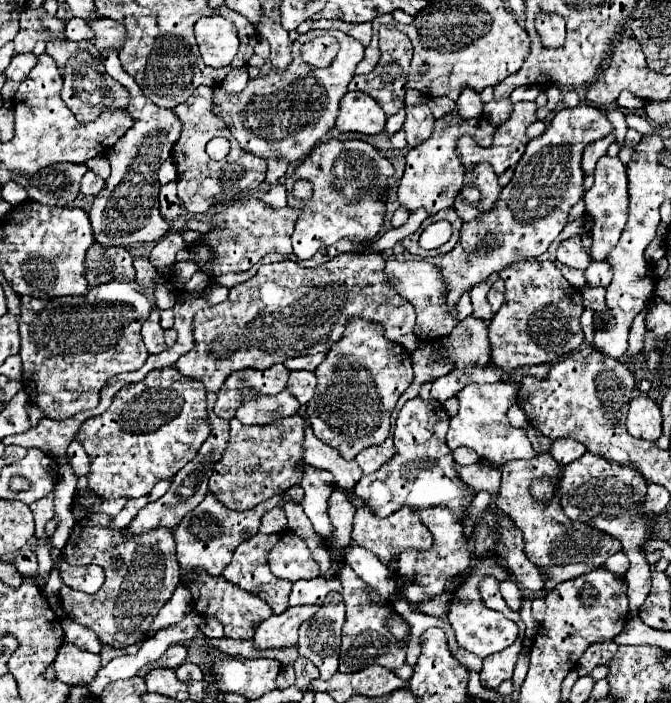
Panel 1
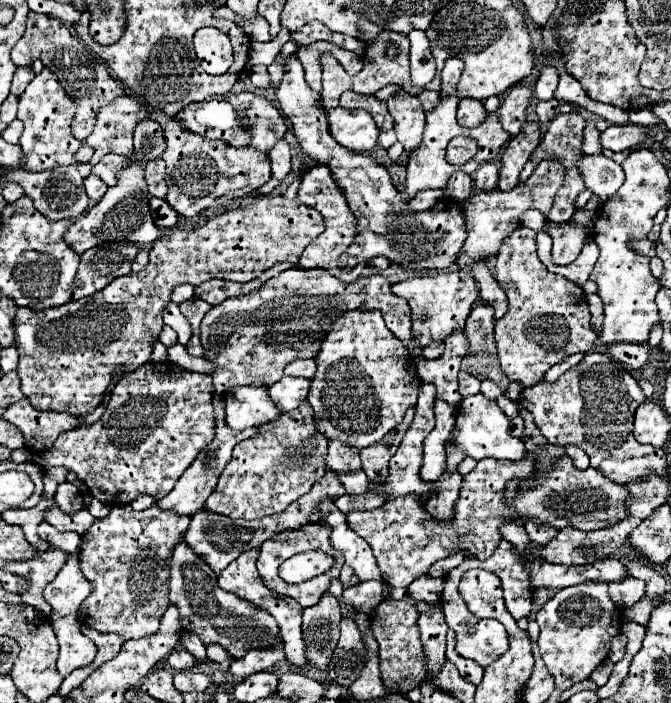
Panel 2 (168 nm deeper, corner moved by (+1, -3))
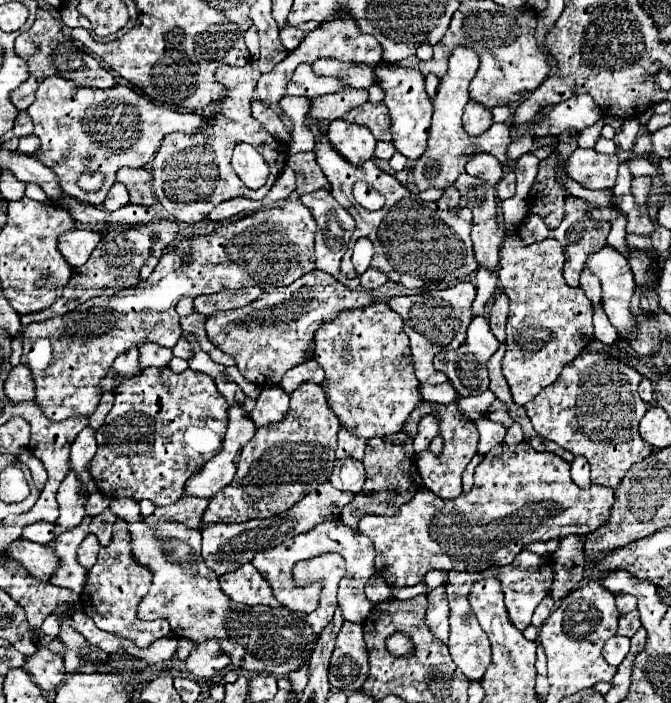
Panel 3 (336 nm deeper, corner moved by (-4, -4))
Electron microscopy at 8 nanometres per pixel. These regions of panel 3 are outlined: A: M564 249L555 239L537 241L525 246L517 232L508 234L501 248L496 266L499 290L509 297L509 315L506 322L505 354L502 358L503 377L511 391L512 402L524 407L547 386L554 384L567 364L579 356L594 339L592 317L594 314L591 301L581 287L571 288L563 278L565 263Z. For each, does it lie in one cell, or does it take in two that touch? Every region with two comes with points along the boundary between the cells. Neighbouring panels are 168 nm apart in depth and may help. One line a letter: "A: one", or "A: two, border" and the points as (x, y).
A: one

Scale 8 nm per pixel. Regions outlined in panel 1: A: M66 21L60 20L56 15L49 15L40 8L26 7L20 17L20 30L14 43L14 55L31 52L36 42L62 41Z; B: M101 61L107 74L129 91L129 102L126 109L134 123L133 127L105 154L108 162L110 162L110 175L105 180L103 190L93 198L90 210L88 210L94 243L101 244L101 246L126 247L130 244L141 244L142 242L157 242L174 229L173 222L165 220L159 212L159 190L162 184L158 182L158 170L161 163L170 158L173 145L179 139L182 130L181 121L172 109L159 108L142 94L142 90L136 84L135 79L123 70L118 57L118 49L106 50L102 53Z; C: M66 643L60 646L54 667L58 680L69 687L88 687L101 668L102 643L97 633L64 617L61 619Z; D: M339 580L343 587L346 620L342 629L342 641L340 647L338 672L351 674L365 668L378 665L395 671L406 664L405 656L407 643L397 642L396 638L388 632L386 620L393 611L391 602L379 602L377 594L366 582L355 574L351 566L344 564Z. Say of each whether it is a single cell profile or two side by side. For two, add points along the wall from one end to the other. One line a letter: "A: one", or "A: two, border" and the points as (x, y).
A: one
B: one
C: two, border (66, 642), (68, 641), (79, 648), (99, 654)
D: one

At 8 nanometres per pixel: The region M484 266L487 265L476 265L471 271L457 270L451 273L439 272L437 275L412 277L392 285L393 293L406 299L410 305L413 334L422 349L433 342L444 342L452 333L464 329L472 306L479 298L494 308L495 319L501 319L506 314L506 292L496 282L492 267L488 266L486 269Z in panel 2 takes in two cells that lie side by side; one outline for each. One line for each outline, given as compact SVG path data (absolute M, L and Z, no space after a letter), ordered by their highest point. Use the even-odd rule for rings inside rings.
M486 264L476 265L471 271L473 279L477 285L479 298L485 304L494 308L495 319L501 319L508 310L507 295L504 289L498 285L492 272L492 267Z
M457 270L451 273L424 275L404 279L392 285L393 293L406 299L412 313L412 330L421 348L433 342L444 342L452 333L464 329L474 302L479 299L477 285L472 271Z

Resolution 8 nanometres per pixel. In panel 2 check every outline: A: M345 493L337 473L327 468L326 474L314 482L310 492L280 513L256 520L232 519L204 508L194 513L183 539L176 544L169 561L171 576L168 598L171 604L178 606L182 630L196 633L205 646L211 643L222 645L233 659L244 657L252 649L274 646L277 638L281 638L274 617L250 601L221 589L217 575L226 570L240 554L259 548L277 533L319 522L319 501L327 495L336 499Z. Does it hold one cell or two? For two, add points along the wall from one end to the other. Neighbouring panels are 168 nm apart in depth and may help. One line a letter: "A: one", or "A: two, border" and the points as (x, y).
A: two, border (183, 537), (189, 548), (216, 575)

